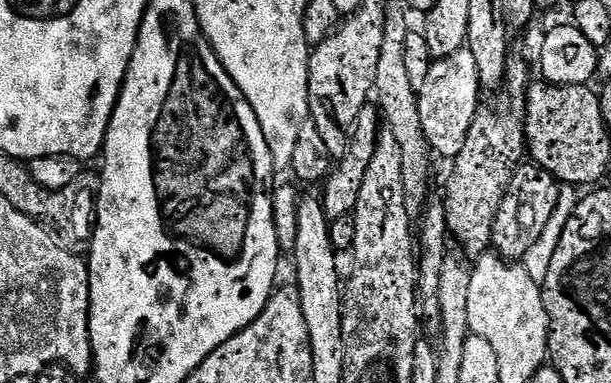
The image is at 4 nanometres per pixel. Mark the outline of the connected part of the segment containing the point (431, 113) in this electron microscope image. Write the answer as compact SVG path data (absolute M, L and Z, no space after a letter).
M464 47L445 58L434 60L427 73L426 84L418 91L418 99L422 108L426 109L423 113L423 129L430 148L440 158L443 156L446 160L453 160L463 149L471 121L481 104L478 70L475 57L469 49Z

